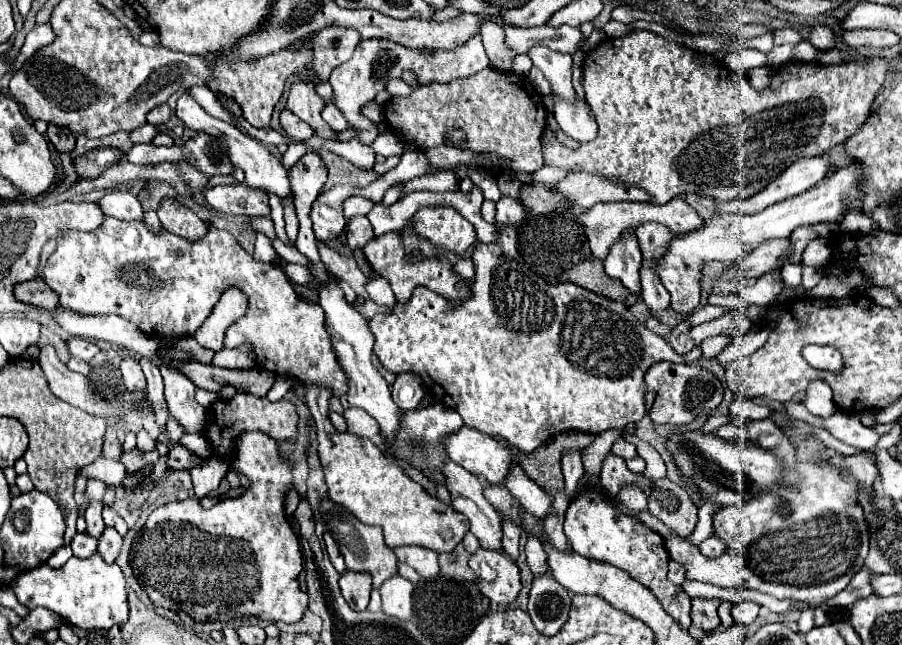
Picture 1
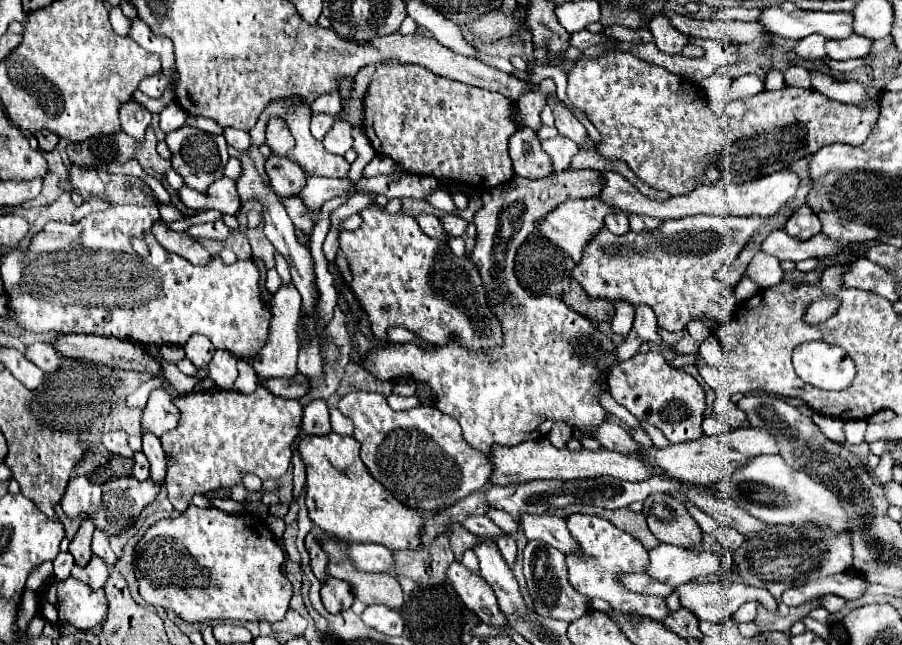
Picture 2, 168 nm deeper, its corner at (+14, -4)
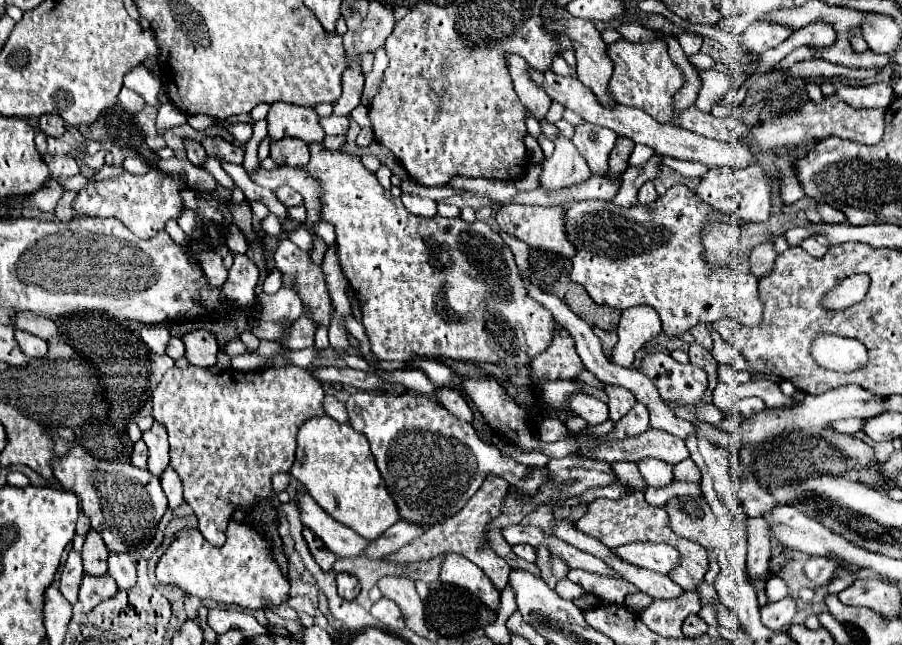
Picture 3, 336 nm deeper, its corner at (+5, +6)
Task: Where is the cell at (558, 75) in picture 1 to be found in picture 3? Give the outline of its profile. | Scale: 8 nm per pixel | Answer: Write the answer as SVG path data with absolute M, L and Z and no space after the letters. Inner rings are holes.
M589 122L577 126L573 144L579 150L579 154L585 158L593 176L607 174L609 154L615 146L615 138L617 138L617 134L603 126L595 126Z

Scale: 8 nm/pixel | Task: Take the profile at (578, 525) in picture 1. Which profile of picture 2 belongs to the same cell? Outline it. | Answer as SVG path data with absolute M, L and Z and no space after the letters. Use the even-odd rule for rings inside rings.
M572 514L566 518L566 522L568 522L570 534L574 534L574 540L578 542L578 550L582 550L582 558L578 558L578 554L570 554L570 558L566 558L568 580L576 592L580 592L582 596L590 600L602 598L610 602L612 608L616 610L622 610L622 612L634 610L656 620L664 620L666 614L670 614L664 598L634 594L626 590L622 582L618 582L622 574L632 574L632 572L646 574L646 566L650 566L648 550L632 534L618 530L612 522L598 516L590 516L590 514Z

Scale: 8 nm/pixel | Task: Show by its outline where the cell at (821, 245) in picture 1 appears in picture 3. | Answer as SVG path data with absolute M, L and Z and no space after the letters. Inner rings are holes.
M811 236L811 238L803 240L799 246L805 252L809 252L811 256L823 256L829 250L829 244L827 244L827 240L823 240L823 236Z

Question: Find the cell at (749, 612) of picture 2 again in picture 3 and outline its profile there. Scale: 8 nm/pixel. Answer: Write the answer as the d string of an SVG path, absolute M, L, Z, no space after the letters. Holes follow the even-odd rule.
M771 576L771 578L767 580L765 594L767 594L769 602L777 602L777 600L783 600L783 598L789 594L789 586L785 584L785 580L781 580L781 578L777 578L777 576Z

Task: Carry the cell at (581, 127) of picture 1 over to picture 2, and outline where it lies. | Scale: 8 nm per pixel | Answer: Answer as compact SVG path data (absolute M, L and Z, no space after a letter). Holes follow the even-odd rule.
M558 134L556 138L544 140L542 148L548 152L548 156L552 158L554 164L554 172L562 172L568 168L570 158L578 152L578 146L574 146L574 142L570 142L568 138L562 138L562 134Z

